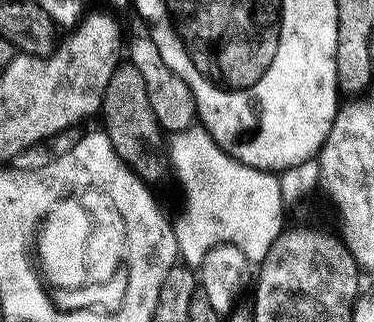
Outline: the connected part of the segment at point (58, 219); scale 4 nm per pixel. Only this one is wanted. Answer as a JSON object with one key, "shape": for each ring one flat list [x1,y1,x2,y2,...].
{"shape":[[67,197,49,206,35,240,35,256,44,281,54,289,74,290,86,285,87,238,92,230,90,211,74,197]]}

